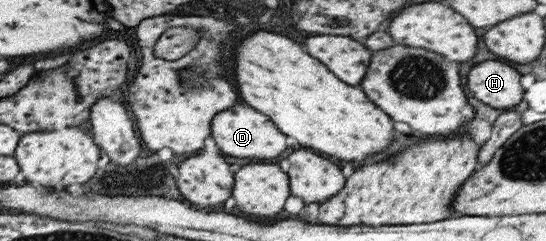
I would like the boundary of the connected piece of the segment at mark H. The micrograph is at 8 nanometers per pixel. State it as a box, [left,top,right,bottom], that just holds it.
[467,59,522,110]

